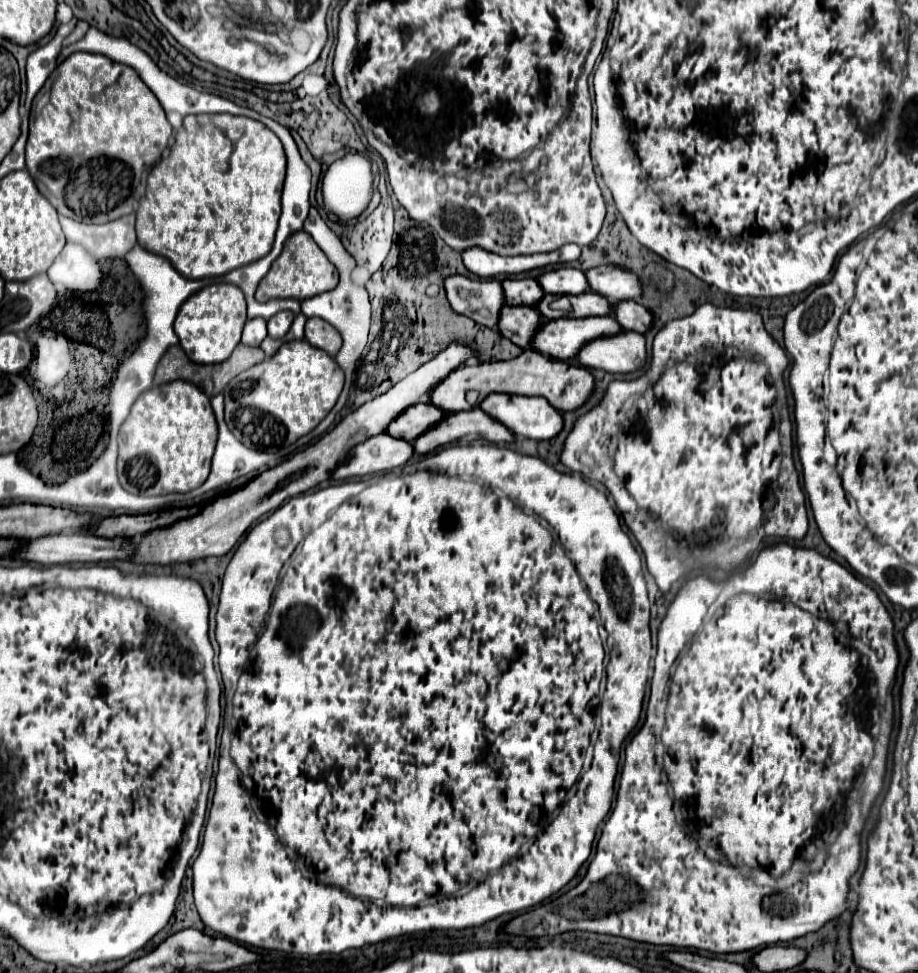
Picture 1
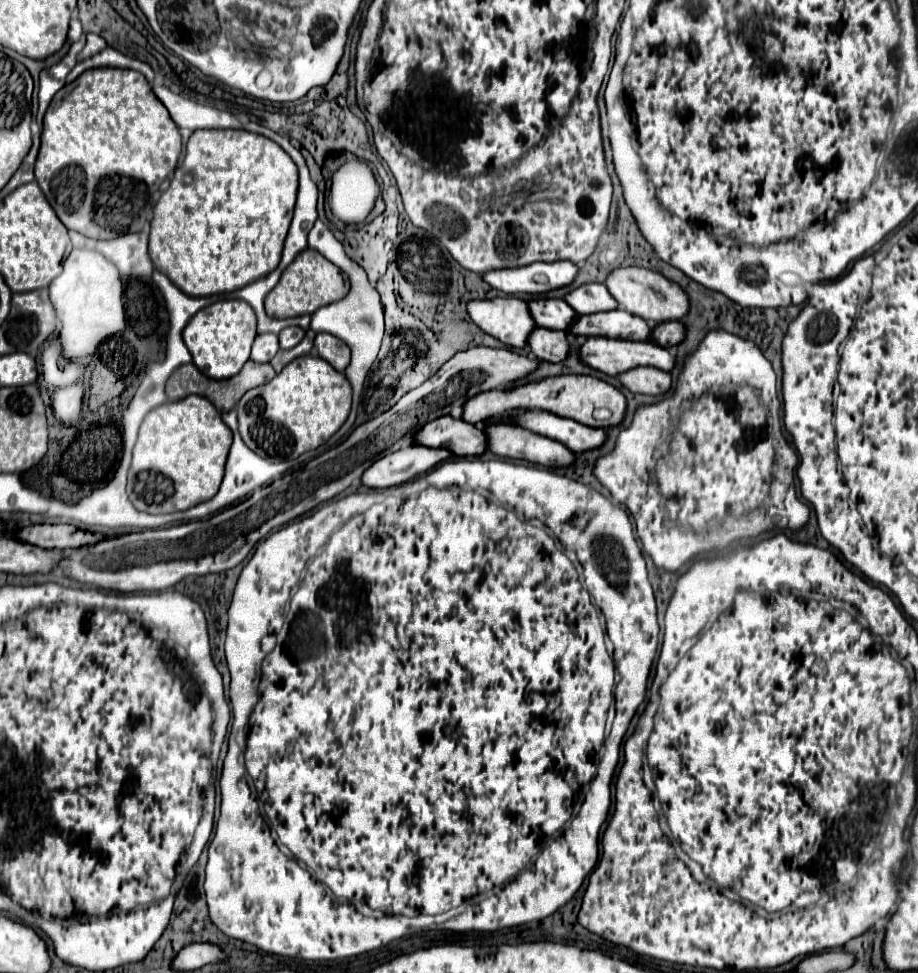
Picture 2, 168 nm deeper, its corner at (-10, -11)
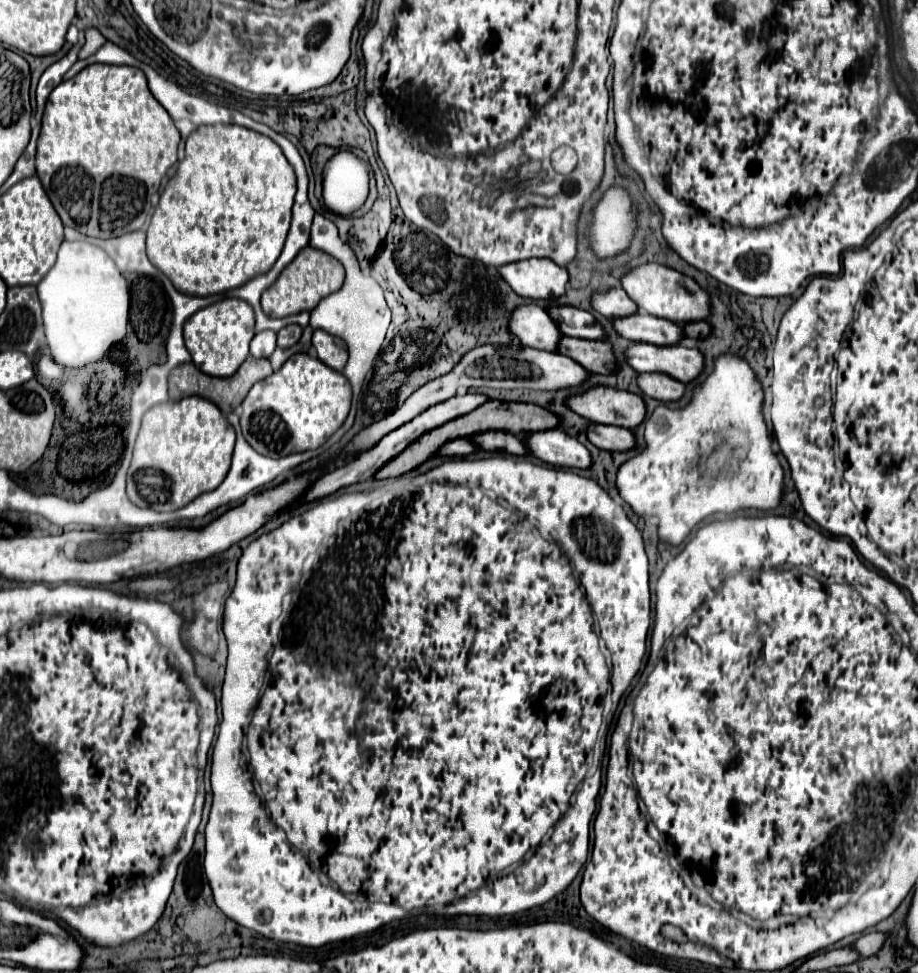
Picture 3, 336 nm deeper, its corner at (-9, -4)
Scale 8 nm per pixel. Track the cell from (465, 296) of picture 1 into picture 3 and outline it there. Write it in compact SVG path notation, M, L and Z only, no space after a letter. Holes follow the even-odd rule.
M523 305L517 307L511 315L511 333L521 339L523 347L557 351L563 333L549 317L549 313L539 305Z

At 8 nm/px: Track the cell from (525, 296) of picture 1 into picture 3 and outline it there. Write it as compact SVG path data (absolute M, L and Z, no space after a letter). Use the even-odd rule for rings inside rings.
M549 307L547 311L551 319L557 321L561 333L567 337L579 337L579 339L591 339L591 341L603 341L607 337L603 325L597 323L595 317L585 309Z

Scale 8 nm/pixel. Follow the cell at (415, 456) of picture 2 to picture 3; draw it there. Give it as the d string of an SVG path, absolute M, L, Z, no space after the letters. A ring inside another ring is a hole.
M461 437L461 439L457 439L457 441L447 441L447 443L439 449L437 455L443 455L443 457L463 457L463 455L475 453L477 449L479 449L479 447L477 447L471 439Z

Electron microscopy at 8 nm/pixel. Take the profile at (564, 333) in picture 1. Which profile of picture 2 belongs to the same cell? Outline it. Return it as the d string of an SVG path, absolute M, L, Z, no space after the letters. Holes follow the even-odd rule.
M590 336L580 346L580 362L600 370L604 374L616 376L636 366L654 366L670 372L674 358L668 350L646 340L616 340L604 336Z

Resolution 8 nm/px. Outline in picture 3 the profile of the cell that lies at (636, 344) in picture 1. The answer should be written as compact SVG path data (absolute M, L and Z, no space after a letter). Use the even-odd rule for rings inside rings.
M641 373L639 387L647 397L653 397L653 399L663 401L663 403L679 401L685 393L683 383L675 381L673 377L663 375L663 373Z

